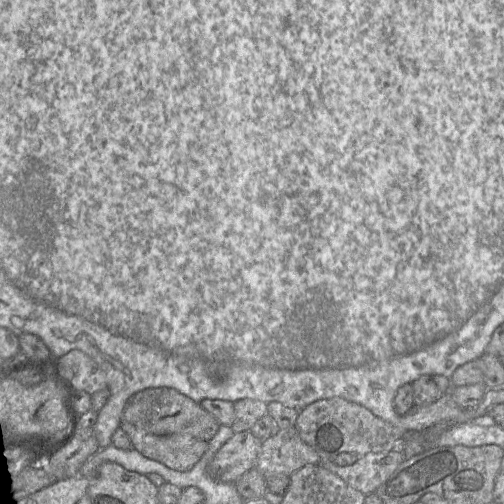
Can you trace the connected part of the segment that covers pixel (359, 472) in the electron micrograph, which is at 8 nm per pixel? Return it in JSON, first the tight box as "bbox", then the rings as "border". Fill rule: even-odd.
{"bbox":[319,448,406,495],"border":[[[396,448],[389,452],[368,453],[347,466],[338,466],[333,461],[321,461],[319,465],[339,476],[347,484],[364,495],[375,493],[406,460],[404,454]]]}

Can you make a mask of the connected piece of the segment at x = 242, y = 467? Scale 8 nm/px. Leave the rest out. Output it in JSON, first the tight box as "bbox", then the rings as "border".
{"bbox":[207,431,263,483],"border":[[[251,431],[235,433],[214,455],[207,466],[207,475],[217,482],[235,483],[238,478],[249,470],[256,468],[263,440],[255,437]]]}

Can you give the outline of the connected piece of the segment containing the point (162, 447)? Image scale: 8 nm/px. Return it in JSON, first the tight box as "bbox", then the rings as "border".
{"bbox":[120,419,208,472],"border":[[[123,419],[120,428],[129,437],[133,449],[151,460],[181,472],[190,470],[202,458],[208,446],[208,442],[190,435],[149,434]]]}

